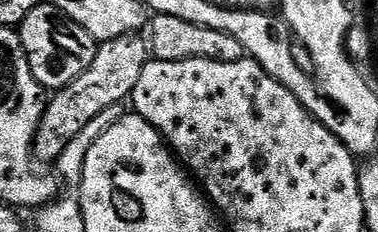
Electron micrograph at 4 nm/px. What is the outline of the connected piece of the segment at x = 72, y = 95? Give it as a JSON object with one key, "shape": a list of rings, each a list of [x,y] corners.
{"shape":[[[141,34],[106,40],[98,47],[95,62],[75,78],[65,88],[56,89],[48,97],[45,113],[37,127],[33,139],[33,158],[38,165],[52,165],[63,154],[65,147],[95,118],[95,114],[103,114],[116,104],[124,105],[132,97],[136,84],[139,83],[139,74],[143,74],[143,66],[148,64],[151,53],[146,37]]]}

